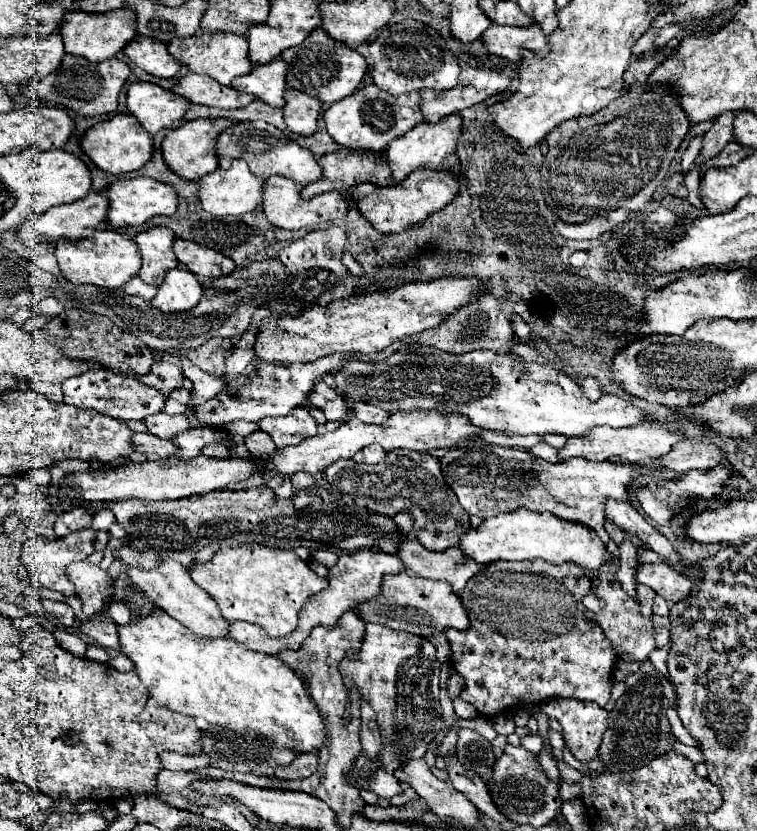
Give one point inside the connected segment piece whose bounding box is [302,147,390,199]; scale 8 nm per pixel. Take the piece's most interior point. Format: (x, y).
(341, 170)

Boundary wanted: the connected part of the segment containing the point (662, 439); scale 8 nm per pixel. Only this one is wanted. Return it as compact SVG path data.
M640 423L628 429L612 429L612 427L594 427L580 437L570 437L564 447L558 449L558 459L582 457L590 461L606 461L608 457L616 455L622 463L638 463L638 465L652 465L658 457L666 455L674 443L684 439L678 431L668 431L668 423Z

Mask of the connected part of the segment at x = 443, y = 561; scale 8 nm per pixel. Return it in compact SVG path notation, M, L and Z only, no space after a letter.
M410 539L398 545L396 555L402 559L410 573L426 579L446 581L454 593L460 593L466 581L482 569L482 565L466 559L458 547L450 547L446 551L430 551L418 541Z

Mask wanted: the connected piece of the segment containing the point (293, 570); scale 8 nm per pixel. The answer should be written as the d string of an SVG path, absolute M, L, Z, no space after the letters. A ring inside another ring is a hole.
M236 545L236 547L224 547L220 549L208 563L190 563L188 573L196 585L200 585L204 591L212 595L212 599L218 603L222 615L226 621L248 621L256 623L262 629L268 631L270 637L284 637L290 635L296 629L298 623L298 611L302 609L302 603L310 599L310 595L322 591L326 587L326 579L318 577L306 561L302 561L294 551L284 549L272 549L264 545Z

